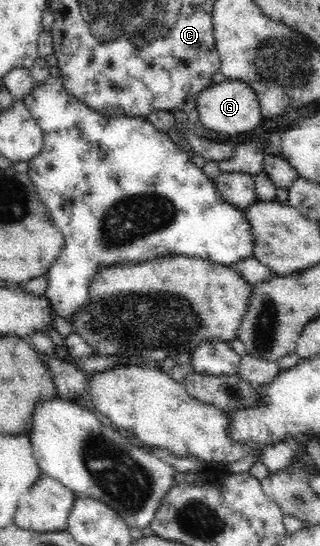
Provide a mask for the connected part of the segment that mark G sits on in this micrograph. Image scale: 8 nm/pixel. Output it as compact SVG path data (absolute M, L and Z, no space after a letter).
M225 80L217 84L212 83L206 89L201 90L196 101L196 110L199 113L201 123L207 129L219 133L227 133L227 135L237 135L238 133L251 131L263 121L255 90L238 80Z

